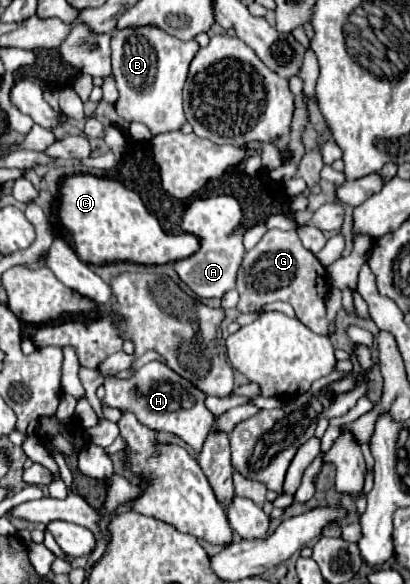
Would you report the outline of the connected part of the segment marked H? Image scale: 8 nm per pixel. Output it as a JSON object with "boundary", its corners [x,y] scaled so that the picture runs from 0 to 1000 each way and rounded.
{"boundary":[[[388,616],[354,623],[339,637],[329,637],[320,647],[280,647],[256,644],[256,678],[246,682],[251,699],[285,699],[295,705],[320,705],[334,712],[334,719],[378,736],[378,740],[417,740],[451,753],[471,771],[490,771],[524,712],[500,695],[500,671],[476,664],[461,651],[427,640],[412,627],[393,623]]]}

